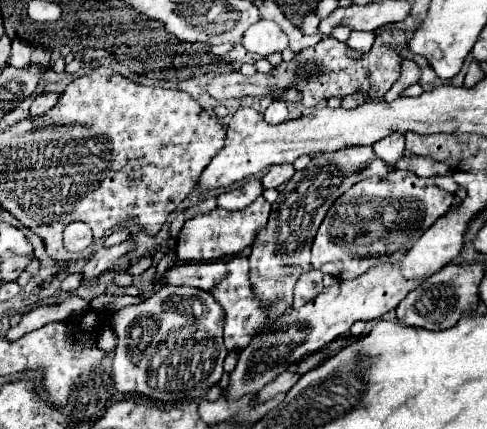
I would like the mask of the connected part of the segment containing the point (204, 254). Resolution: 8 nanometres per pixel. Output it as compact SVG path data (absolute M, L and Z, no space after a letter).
M264 196L256 198L250 206L242 210L224 210L214 208L208 214L196 214L194 218L186 220L176 242L176 256L180 262L208 262L208 260L220 260L224 256L234 256L244 252L248 246L252 246L258 228L262 230L270 216L270 204L264 200Z

